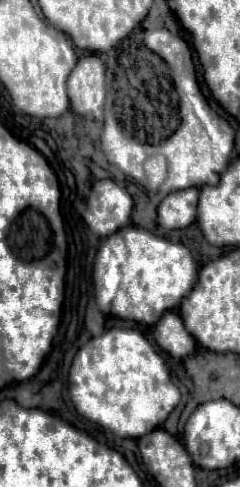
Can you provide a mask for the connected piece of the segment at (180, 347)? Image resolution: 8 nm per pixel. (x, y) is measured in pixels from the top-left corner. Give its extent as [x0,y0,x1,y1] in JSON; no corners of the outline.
[154,311,196,359]

